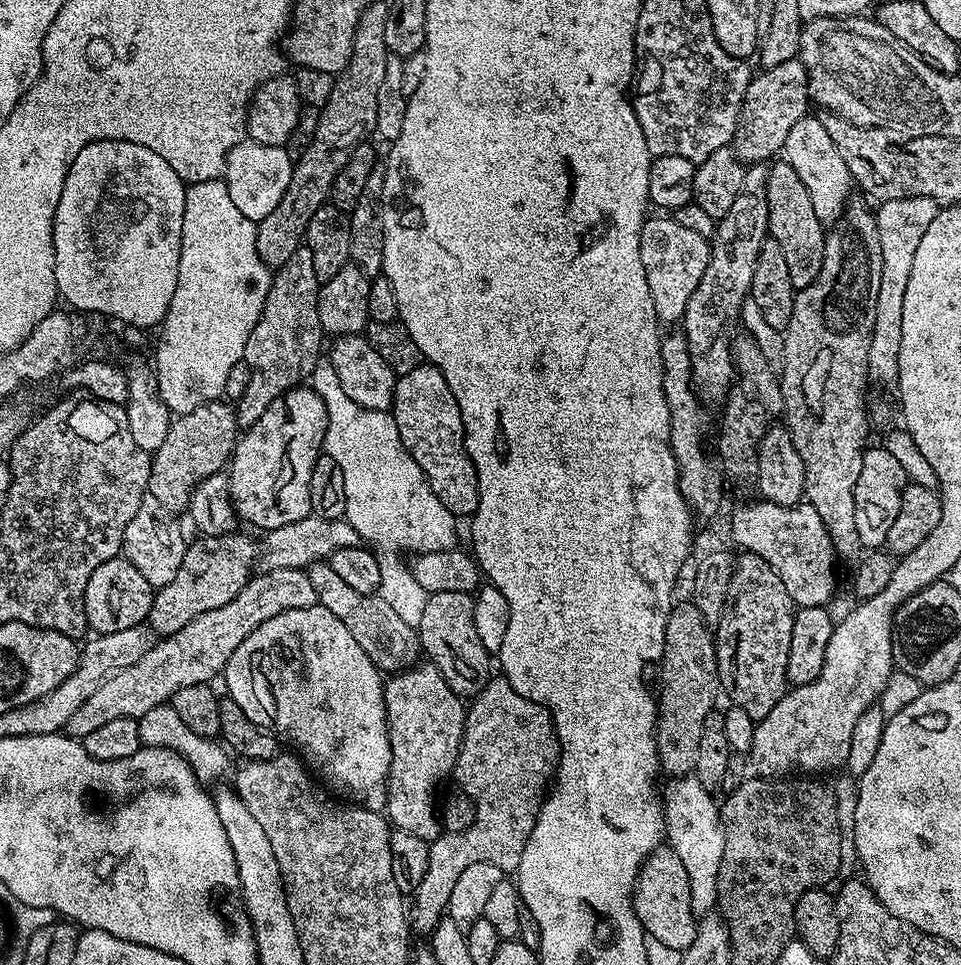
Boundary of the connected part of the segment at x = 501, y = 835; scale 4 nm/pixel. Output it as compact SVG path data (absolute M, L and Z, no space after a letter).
M493 675L477 696L471 697L464 717L464 737L460 743L460 753L456 759L454 780L474 802L476 817L466 830L461 832L444 832L431 841L428 846L426 875L422 882L410 893L410 907L406 919L411 931L424 938L431 937L438 922L445 919L450 902L450 890L454 882L470 866L477 862L490 862L498 866L505 874L515 873L522 862L522 850L534 830L536 816L544 802L546 793L553 783L556 769L560 766L560 740L556 737L556 727L548 709L530 698L522 698L514 686L503 675Z

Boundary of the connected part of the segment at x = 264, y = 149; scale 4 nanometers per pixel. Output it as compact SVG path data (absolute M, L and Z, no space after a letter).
M248 138L236 145L224 163L223 179L230 190L230 199L246 218L260 221L266 214L274 211L274 206L282 202L282 194L286 194L286 186L290 186L294 156L288 153L287 147L264 146Z

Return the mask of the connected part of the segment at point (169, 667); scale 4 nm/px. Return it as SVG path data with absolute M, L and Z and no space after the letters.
M279 568L253 575L233 600L218 606L218 610L206 610L206 614L198 614L190 626L153 643L147 654L134 662L134 666L118 670L118 674L102 682L93 697L82 702L76 713L70 714L67 735L82 738L113 718L139 718L146 714L146 710L169 703L180 688L212 682L215 676L217 679L223 673L234 650L246 643L251 632L258 631L263 624L270 623L283 612L304 612L307 608L315 609L317 604L314 582L310 582L305 569Z

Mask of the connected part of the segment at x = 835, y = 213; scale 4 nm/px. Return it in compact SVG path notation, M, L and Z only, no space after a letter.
M806 114L790 126L790 134L786 134L786 142L782 149L782 159L790 166L794 166L798 178L810 190L810 202L814 202L814 214L826 226L831 225L839 217L849 203L848 184L853 181L848 173L846 162L838 154L834 142L830 142L830 134L826 134L826 126L822 126L820 116Z

